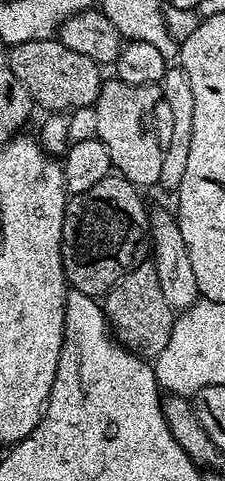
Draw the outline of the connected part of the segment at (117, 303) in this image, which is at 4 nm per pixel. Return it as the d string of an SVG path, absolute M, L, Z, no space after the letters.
M137 264L136 268L130 270L118 283L114 283L114 287L104 294L102 304L112 336L131 353L145 359L155 359L162 347L170 343L174 310L162 295L162 287L152 264Z

